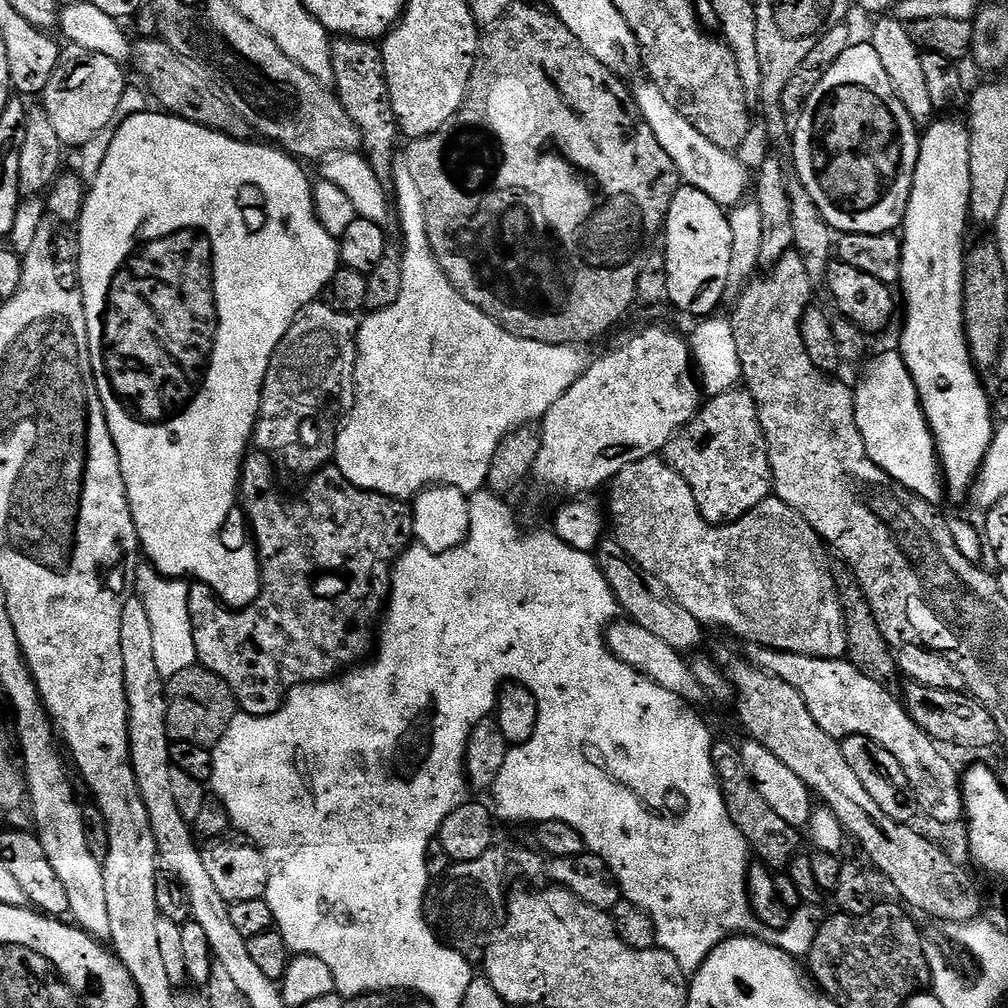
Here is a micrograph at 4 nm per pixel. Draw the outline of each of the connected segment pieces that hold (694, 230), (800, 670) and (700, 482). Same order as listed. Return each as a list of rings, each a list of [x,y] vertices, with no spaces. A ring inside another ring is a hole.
[[[681,186],[677,188],[668,207],[668,219],[664,221],[662,241],[668,300],[680,312],[695,318],[708,318],[724,300],[729,291],[730,234],[729,213],[713,198],[698,189]]]
[[[760,648],[754,657],[757,668],[763,668],[773,676],[782,678],[806,702],[806,710],[826,730],[826,734],[843,738],[845,736],[865,736],[878,746],[890,750],[898,758],[898,766],[906,774],[906,782],[912,791],[912,799],[917,809],[925,812],[940,824],[952,824],[963,815],[963,801],[960,795],[958,772],[943,756],[941,749],[910,718],[907,708],[899,699],[887,692],[878,680],[866,678],[847,659],[823,660],[813,656],[803,656],[793,652],[774,652],[770,648]]]
[[[747,390],[711,397],[667,444],[662,459],[686,480],[708,524],[733,524],[741,520],[751,508],[769,499],[773,491],[764,431],[754,398]]]

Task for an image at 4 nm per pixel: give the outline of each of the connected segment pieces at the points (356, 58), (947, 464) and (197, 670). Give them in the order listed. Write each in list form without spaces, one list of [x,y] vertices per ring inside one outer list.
[[[336,38],[332,47],[332,84],[335,95],[360,132],[363,155],[368,157],[377,179],[388,182],[392,179],[392,163],[398,153],[396,147],[396,115],[390,102],[388,83],[384,73],[384,58],[375,43],[366,40]]]
[[[940,118],[927,125],[920,136],[920,153],[918,154],[916,169],[912,175],[912,189],[910,190],[910,198],[908,199],[904,223],[902,225],[902,243],[900,245],[900,249],[902,250],[902,270],[900,271],[898,288],[899,291],[904,291],[904,304],[902,300],[902,312],[904,308],[904,329],[900,332],[898,351],[912,375],[914,386],[917,388],[917,394],[920,397],[921,409],[924,411],[925,418],[928,420],[928,428],[932,432],[935,440],[936,455],[939,457],[939,471],[942,473],[943,483],[946,485],[949,493],[952,491],[954,495],[960,496],[963,492],[965,495],[965,493],[971,489],[972,482],[976,479],[976,474],[979,472],[982,462],[986,458],[994,431],[994,417],[992,415],[989,393],[987,391],[984,393],[983,388],[980,386],[980,380],[976,377],[978,372],[972,363],[971,356],[968,353],[968,343],[964,337],[964,266],[966,263],[964,231],[970,228],[970,217],[968,215],[968,207],[970,206],[969,131],[963,123],[955,124],[954,121],[948,119],[952,118]]]
[[[193,666],[181,673],[175,674],[166,680],[166,703],[164,713],[168,719],[168,739],[180,744],[197,744],[198,747],[207,749],[216,745],[219,740],[225,739],[228,727],[232,724],[232,715],[237,715],[238,705],[236,697],[228,688],[228,683],[218,678],[203,666]]]

